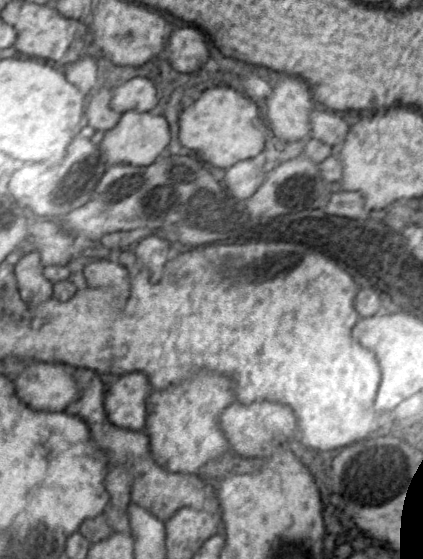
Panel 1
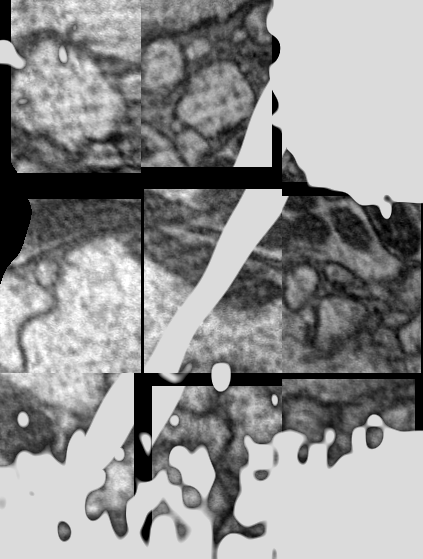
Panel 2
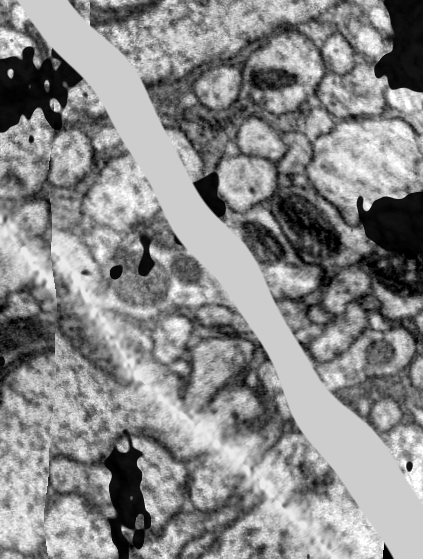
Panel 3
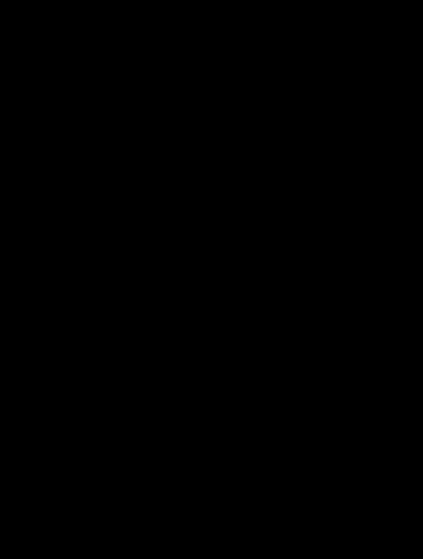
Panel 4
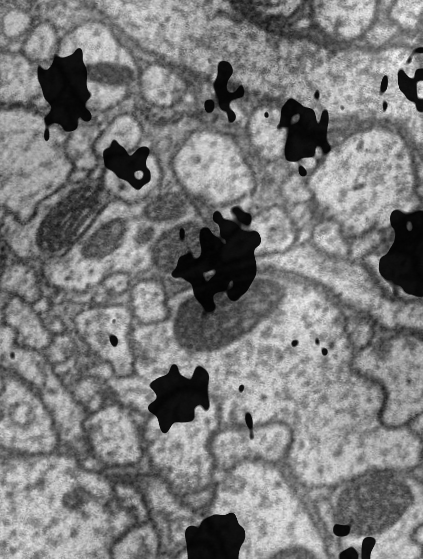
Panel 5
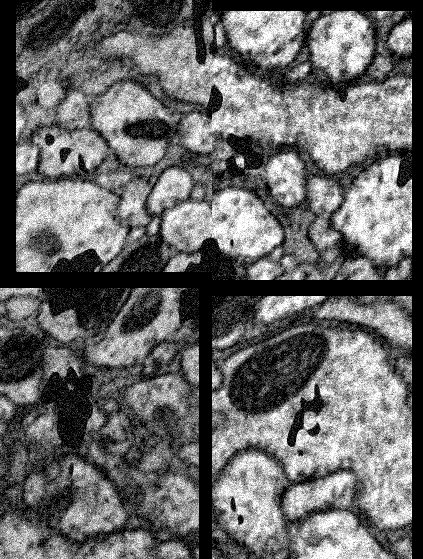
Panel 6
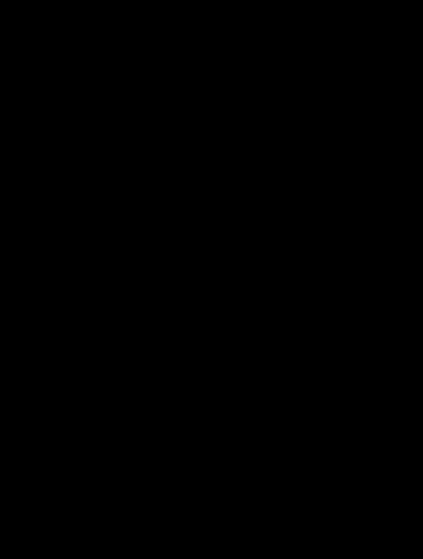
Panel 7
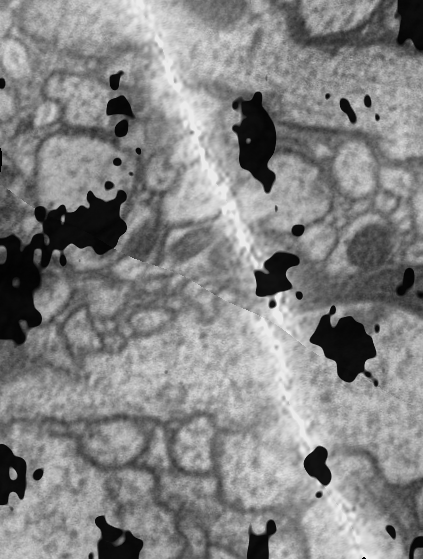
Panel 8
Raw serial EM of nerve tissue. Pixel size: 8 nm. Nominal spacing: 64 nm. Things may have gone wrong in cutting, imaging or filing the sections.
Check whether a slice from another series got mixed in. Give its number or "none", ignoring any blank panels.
none

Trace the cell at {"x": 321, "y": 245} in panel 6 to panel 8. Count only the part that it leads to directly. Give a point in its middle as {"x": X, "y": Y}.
{"x": 384, "y": 203}

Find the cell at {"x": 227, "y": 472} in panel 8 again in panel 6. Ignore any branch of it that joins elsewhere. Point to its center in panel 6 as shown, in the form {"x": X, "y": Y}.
{"x": 243, "y": 499}

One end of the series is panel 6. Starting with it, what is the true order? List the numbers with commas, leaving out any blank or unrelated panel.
6, 5, 3, 2, 1, 8

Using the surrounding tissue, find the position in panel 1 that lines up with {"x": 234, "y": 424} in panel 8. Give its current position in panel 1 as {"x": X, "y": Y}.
{"x": 171, "y": 387}

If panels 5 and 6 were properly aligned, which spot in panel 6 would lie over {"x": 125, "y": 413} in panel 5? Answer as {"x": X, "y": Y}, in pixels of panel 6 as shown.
{"x": 193, "y": 478}

